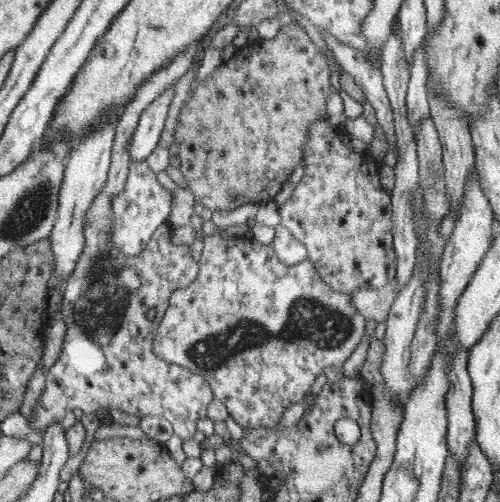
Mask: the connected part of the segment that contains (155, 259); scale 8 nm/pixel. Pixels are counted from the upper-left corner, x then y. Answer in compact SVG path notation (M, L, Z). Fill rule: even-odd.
M201 40L191 45L190 49L175 56L170 65L163 66L163 69L155 70L154 77L147 78L147 82L139 86L138 93L130 100L130 105L122 110L118 119L117 134L113 144L113 161L110 162L109 177L103 186L102 193L95 198L94 205L91 205L86 219L86 247L78 259L74 273L71 273L66 281L66 288L60 306L60 318L67 325L67 333L62 346L60 360L51 367L46 374L46 387L40 397L39 403L34 411L35 420L30 423L32 429L44 431L46 426L59 422L65 418L67 413L79 409L83 414L96 415L99 409L119 410L123 413L137 416L139 418L162 416L169 420L175 427L175 433L183 437L183 434L191 437L197 431L197 421L205 420L208 417L208 409L214 398L214 389L199 375L191 372L186 367L175 363L168 363L154 355L154 339L157 337L158 327L165 317L170 306L170 297L175 290L187 287L193 283L198 274L198 262L193 260L189 254L189 247L185 245L173 245L171 239L171 224L167 222L160 226L155 236L147 246L144 253L137 256L125 256L121 250L117 250L111 242L111 231L113 231L113 212L111 212L111 201L117 195L125 183L130 165L130 146L132 137L138 126L139 118L145 108L149 107L159 95L163 95L175 81L187 72L194 64L193 58ZM155 309L155 317L149 320L147 311Z

